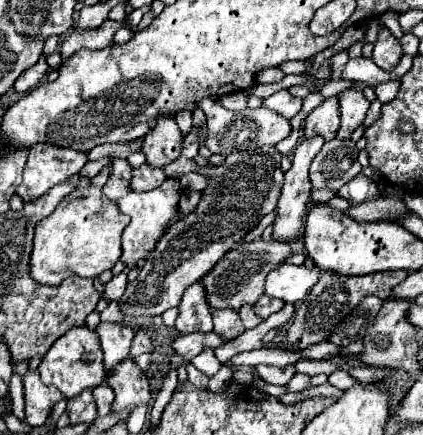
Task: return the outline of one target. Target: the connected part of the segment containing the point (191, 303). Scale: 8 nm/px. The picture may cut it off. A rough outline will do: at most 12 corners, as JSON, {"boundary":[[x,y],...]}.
{"boundary":[[202,280],[186,288],[176,330],[210,332]]}

